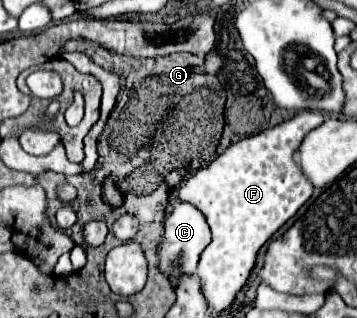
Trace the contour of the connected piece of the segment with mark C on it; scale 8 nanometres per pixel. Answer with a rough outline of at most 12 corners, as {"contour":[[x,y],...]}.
{"contour":[[174,205],[164,219],[158,271],[172,285],[196,273],[210,243],[198,209]]}

